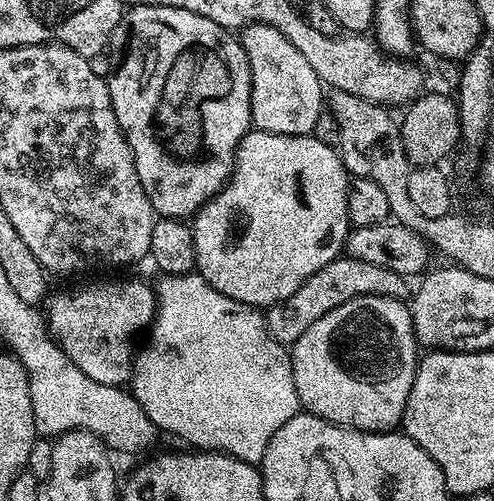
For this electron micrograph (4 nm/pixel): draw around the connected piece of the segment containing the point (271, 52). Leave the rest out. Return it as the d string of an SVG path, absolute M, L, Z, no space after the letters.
M252 23L241 31L240 41L244 52L248 56L248 64L252 68L252 112L251 123L264 132L277 134L314 134L316 124L324 116L324 83L312 72L312 64L304 60L284 32L272 28L268 24Z

